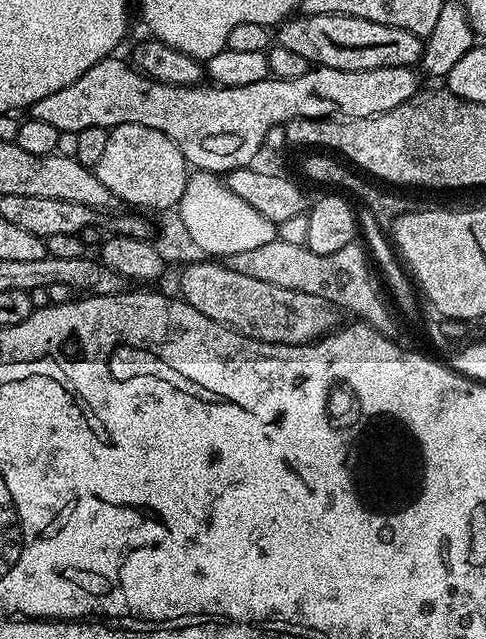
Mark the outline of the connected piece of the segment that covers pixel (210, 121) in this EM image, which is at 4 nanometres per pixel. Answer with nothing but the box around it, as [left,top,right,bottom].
[31,56,419,175]

